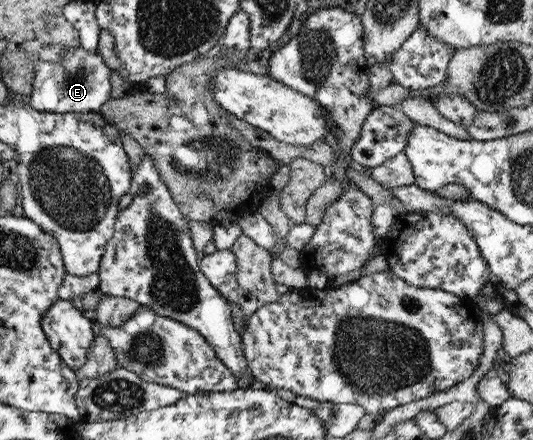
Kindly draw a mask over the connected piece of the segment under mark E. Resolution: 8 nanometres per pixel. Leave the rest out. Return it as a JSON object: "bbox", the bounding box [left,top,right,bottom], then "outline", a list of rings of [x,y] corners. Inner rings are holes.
{"bbox":[29,47,111,113],"outline":[[[84,47],[71,48],[63,55],[63,63],[34,62],[35,77],[29,105],[37,111],[64,113],[99,112],[111,99],[111,68],[97,52]]]}

